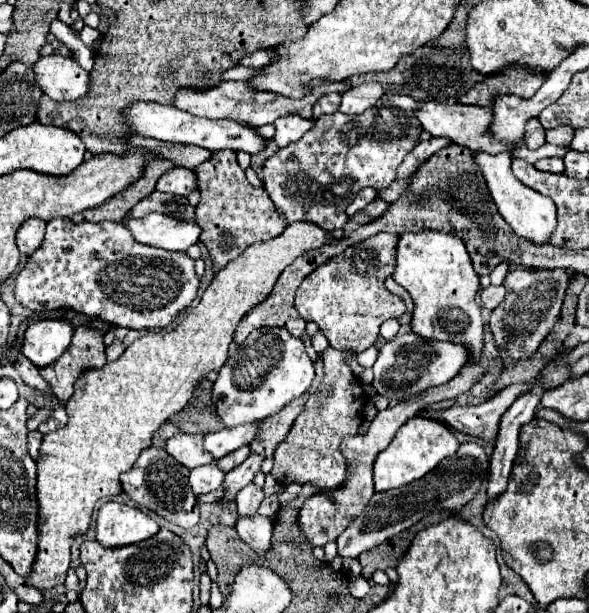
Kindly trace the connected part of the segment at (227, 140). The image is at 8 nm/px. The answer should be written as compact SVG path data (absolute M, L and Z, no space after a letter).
M139 102L127 108L125 114L125 124L133 128L137 134L163 140L163 142L181 142L181 144L195 144L199 148L207 148L211 152L219 150L233 150L233 152L247 152L249 156L259 154L267 140L261 138L255 128L239 124L235 120L211 120L211 118L197 118L191 116L189 112L181 112L175 106L163 106L155 102Z

